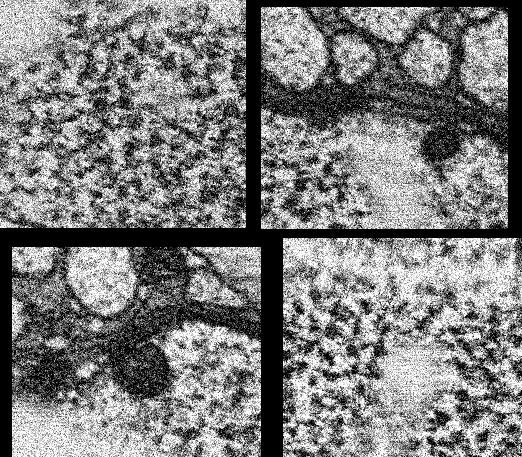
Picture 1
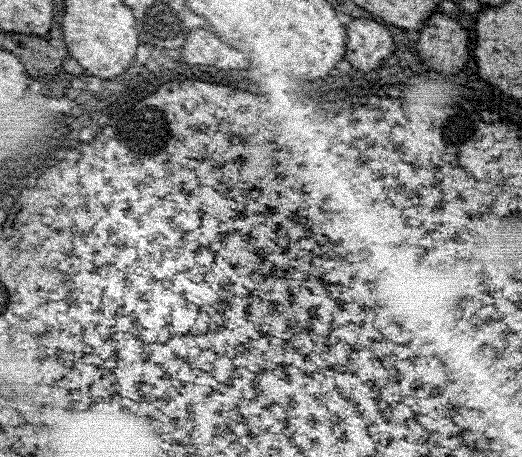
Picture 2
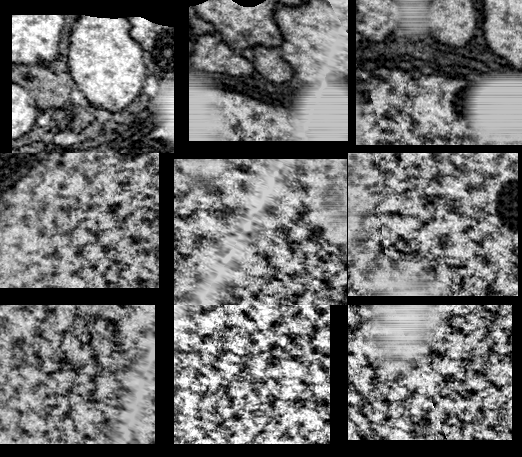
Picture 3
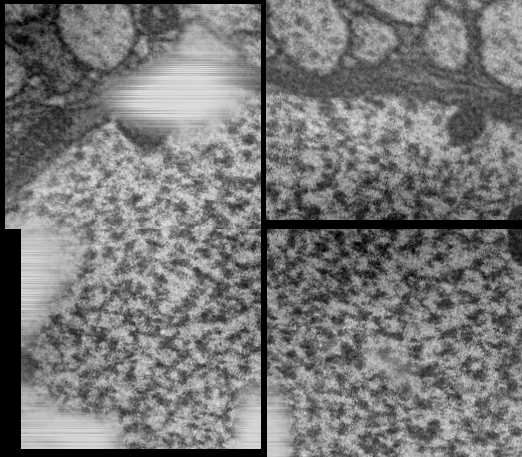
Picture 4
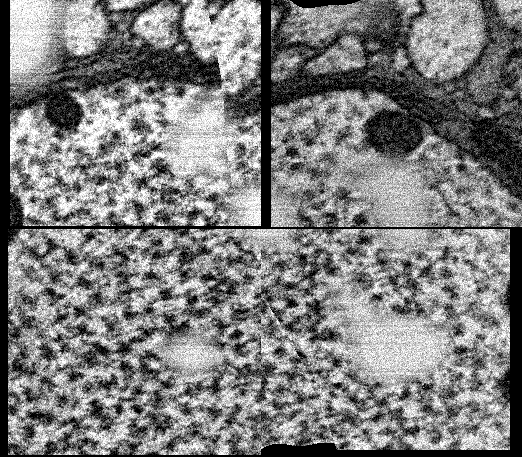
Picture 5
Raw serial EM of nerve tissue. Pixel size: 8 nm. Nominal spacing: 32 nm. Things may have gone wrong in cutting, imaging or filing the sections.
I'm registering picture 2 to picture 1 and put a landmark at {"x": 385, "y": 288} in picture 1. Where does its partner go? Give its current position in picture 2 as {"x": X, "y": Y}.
{"x": 361, "y": 289}

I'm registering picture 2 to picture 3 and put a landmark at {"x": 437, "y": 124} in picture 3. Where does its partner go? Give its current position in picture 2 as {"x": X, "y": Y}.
{"x": 427, "y": 151}

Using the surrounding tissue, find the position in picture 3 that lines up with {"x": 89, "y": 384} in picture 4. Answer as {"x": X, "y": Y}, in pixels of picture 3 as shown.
{"x": 51, "y": 407}

